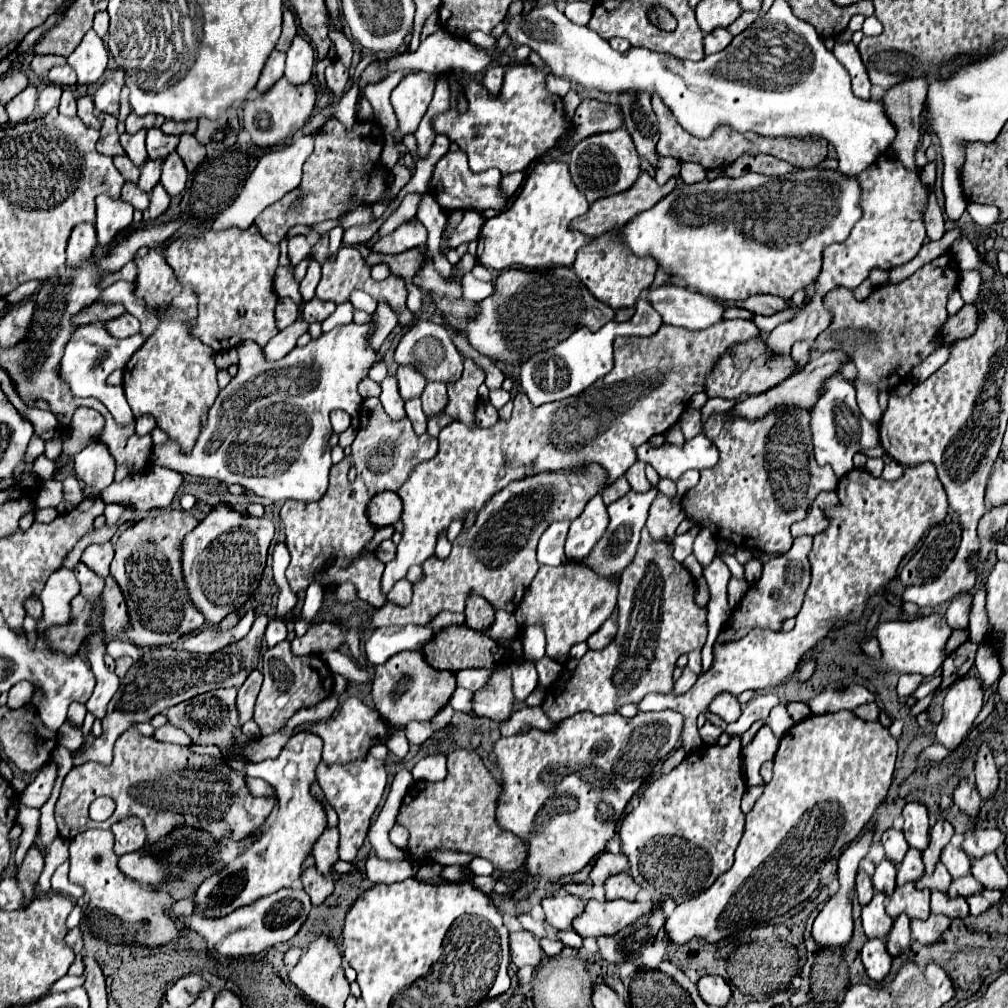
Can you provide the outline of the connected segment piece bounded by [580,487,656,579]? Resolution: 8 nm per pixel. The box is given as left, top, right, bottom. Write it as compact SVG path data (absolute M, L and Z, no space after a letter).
M652 487L650 491L646 493L636 493L636 491L630 491L626 493L624 497L620 497L618 501L614 501L612 505L608 505L608 527L606 527L606 533L600 537L600 543L596 543L592 547L592 551L584 557L584 567L592 567L592 571L604 579L614 579L622 575L624 567L628 567L636 555L636 549L638 549L638 541L640 541L640 531L646 523L646 517L648 517L648 503L652 503L652 497L656 497L656 487Z

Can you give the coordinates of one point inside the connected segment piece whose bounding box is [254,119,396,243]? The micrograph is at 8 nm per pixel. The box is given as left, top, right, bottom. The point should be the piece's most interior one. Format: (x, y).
(344, 172)

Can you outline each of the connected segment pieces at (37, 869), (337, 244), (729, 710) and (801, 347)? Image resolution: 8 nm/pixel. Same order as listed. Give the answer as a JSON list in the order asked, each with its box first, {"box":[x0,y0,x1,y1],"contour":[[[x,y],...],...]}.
[{"box":[16,847,44,899],"contour":[[[32,847],[32,849],[28,849],[26,859],[22,861],[22,865],[16,869],[16,879],[20,881],[22,891],[30,899],[36,897],[36,883],[38,883],[38,877],[42,873],[42,867],[44,867],[42,855],[36,847]]]},{"box":[328,227,344,257],"contour":[[[334,227],[328,235],[330,235],[330,247],[328,247],[328,257],[332,257],[332,255],[336,255],[338,253],[338,249],[342,247],[342,233],[344,233],[344,229],[342,227]]]},{"box":[708,693,742,723],"contour":[[[724,693],[724,695],[716,695],[716,699],[712,699],[712,703],[708,705],[708,711],[718,715],[720,719],[724,719],[726,723],[734,723],[740,717],[742,707],[734,695]]]},{"box":[790,341,810,365],"contour":[[[806,341],[794,343],[790,355],[792,355],[792,359],[794,359],[796,363],[802,363],[802,365],[808,363],[808,355],[810,355],[810,347],[808,347],[808,343],[806,343]]]}]

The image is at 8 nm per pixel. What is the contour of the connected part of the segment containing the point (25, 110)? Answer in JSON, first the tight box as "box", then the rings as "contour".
{"box":[6,87,36,123],"contour":[[[26,87],[22,93],[18,93],[10,103],[6,103],[6,111],[12,123],[20,123],[24,119],[28,119],[36,107],[36,87]]]}

